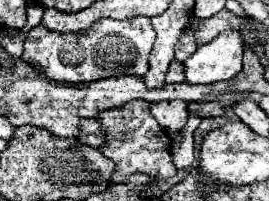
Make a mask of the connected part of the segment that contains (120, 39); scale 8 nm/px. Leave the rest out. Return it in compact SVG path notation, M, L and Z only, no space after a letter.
M102 18L92 28L80 34L50 32L48 28L44 28L44 24L38 24L26 36L22 60L26 64L32 64L50 80L66 84L80 84L128 74L144 76L148 72L148 56L154 38L156 36L150 18L128 18L128 20Z

